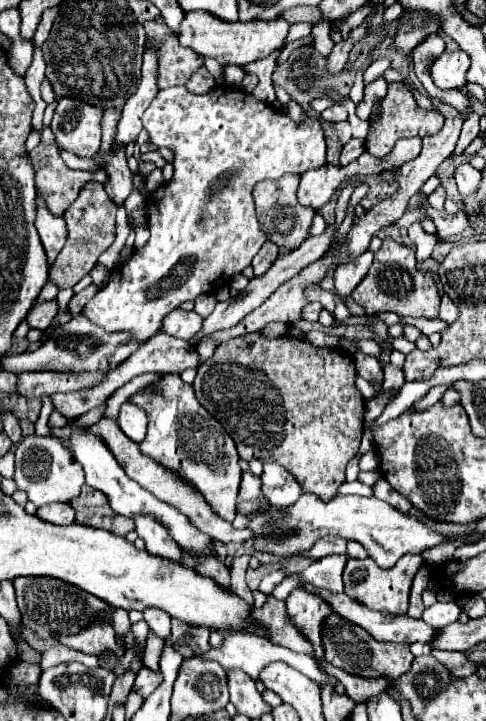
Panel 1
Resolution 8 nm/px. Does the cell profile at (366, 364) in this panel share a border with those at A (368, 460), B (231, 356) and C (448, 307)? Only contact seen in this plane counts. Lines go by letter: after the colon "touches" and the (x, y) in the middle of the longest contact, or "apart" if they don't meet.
A: apart
B: touches (354, 363)
C: apart

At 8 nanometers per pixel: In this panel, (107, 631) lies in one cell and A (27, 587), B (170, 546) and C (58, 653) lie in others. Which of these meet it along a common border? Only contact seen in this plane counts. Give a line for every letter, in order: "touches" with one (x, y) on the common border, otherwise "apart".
A: touches (81, 630)
B: apart
C: touches (77, 649)

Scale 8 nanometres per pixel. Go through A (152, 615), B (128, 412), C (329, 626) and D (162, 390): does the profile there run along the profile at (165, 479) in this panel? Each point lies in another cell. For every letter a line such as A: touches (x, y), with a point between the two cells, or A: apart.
A: apart
B: touches (124, 433)
C: apart
D: touches (186, 481)

